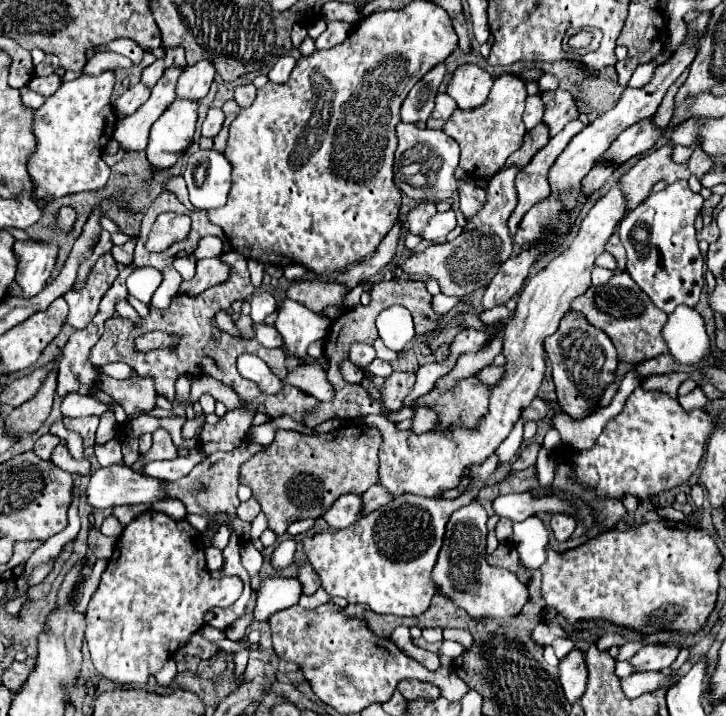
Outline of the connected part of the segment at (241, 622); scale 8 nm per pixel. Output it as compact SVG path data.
M251 602L249 604L249 608L247 608L247 612L245 612L245 616L243 618L239 618L237 622L233 622L227 630L225 630L225 636L229 638L229 640L241 640L243 636L245 636L245 630L247 630L247 626L251 624L251 620L253 620L253 606L255 606L255 602Z

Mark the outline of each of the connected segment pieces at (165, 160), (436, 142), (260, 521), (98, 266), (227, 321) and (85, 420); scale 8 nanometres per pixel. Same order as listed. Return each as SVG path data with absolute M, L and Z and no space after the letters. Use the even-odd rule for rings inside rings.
M173 100L151 128L147 158L155 168L169 168L193 140L199 104L191 100Z
M399 124L397 126L397 138L399 138L399 148L395 152L395 184L397 188L417 200L417 202L441 202L441 200L449 200L457 188L457 180L455 180L455 168L459 166L459 144L455 144L455 140L451 140L443 130L429 130L429 128L417 128L415 124ZM429 160L429 166L437 166L437 180L429 180L427 186L423 188L415 188L411 186L411 182L415 182L415 176L423 174L423 164Z
M261 512L261 514L251 522L251 532L249 532L251 540L257 540L263 530L267 530L267 518L265 518L265 514Z
M111 252L103 254L93 264L93 268L89 270L85 286L79 288L79 290L71 290L63 296L69 304L67 324L71 324L77 330L85 328L93 320L95 312L99 310L99 302L107 294L107 290L111 288L117 274L119 274L117 262L111 256Z
M223 310L223 312L217 312L215 314L215 326L221 330L221 332L229 332L231 336L235 336L235 326L233 326L233 320L231 320L231 316Z
M85 416L80 418L63 417L65 428L79 432L83 436L85 448L91 448L95 444L95 432L99 426L99 416Z

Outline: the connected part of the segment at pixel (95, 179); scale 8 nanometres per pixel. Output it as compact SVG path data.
M105 70L97 76L83 74L71 82L63 82L61 88L47 98L47 102L35 110L33 132L37 138L37 152L29 160L29 174L37 182L37 196L67 196L75 192L101 190L109 176L111 168L103 162L103 146L107 144L117 122L113 110L113 86L115 72Z

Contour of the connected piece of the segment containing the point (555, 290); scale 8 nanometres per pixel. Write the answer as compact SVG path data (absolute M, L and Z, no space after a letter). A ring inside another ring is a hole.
M617 180L613 188L589 210L571 246L563 250L555 260L551 260L539 274L529 278L517 300L517 310L513 312L513 318L507 320L503 330L501 354L505 356L505 374L491 388L489 412L479 420L475 428L453 426L433 428L429 432L415 434L411 430L399 430L397 424L387 420L383 414L371 414L365 418L367 426L379 428L383 434L383 446L379 454L379 482L393 496L401 496L403 492L437 496L445 488L455 488L467 466L483 462L509 436L521 410L531 404L541 386L545 374L543 340L557 332L559 320L571 308L573 298L577 298L591 286L591 270L595 268L595 260L605 252L605 244L617 232L625 210L627 200L621 190L621 180Z

